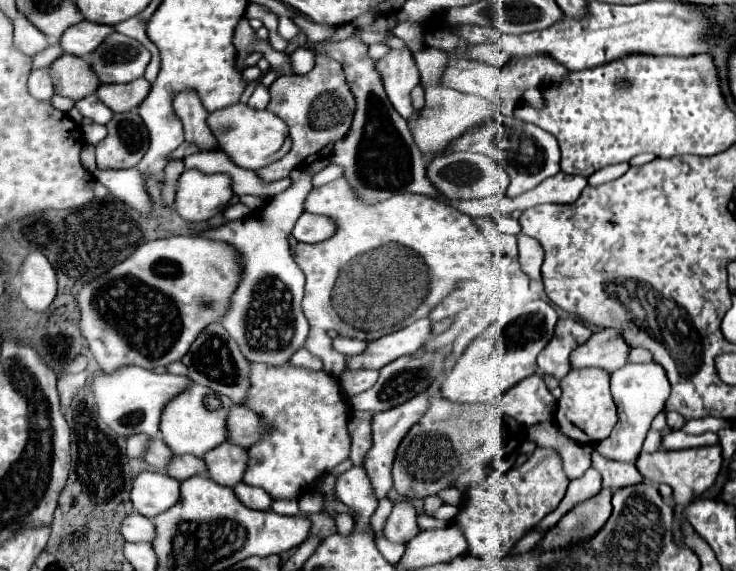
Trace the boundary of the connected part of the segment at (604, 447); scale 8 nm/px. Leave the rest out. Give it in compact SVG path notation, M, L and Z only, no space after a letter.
M625 363L611 375L611 393L617 405L619 421L613 433L597 443L597 453L611 461L635 463L655 413L665 407L665 401L669 397L669 381L665 377L665 371L657 363Z

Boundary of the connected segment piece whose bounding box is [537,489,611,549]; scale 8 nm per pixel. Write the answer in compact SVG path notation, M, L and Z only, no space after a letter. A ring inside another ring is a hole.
M603 489L595 497L571 509L561 521L545 535L545 539L537 545L539 549L565 547L573 541L583 541L591 537L611 515L611 491Z

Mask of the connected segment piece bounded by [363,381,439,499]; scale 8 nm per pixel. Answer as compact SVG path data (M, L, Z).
M435 381L429 389L429 393L421 393L421 397L413 397L413 401L407 401L405 405L399 405L397 409L387 409L385 413L377 413L373 415L373 431L371 431L371 439L373 439L373 447L367 451L365 459L363 459L363 469L367 471L367 477L371 481L371 487L373 487L373 495L377 499L383 499L393 481L389 477L391 473L391 467L393 467L393 453L397 451L397 445L401 443L401 437L405 437L405 433L409 433L409 429L419 421L421 413L425 413L427 405L429 405L429 397L437 395L437 385L439 381Z

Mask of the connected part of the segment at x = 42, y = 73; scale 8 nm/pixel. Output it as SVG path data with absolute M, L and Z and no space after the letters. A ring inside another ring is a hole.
M49 67L33 69L29 75L29 93L41 101L49 101L53 97L53 79L49 75Z

